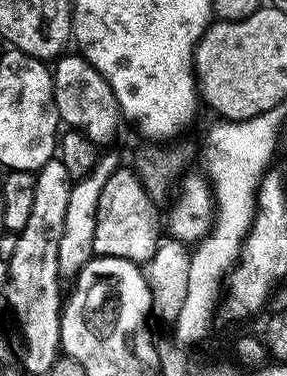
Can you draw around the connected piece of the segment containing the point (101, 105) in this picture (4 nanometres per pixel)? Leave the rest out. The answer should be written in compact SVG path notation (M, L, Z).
M62 53L51 66L57 114L68 129L87 135L92 142L109 142L123 123L121 105L115 100L115 92L111 92L111 84L107 84L105 77L80 53L69 53Z

